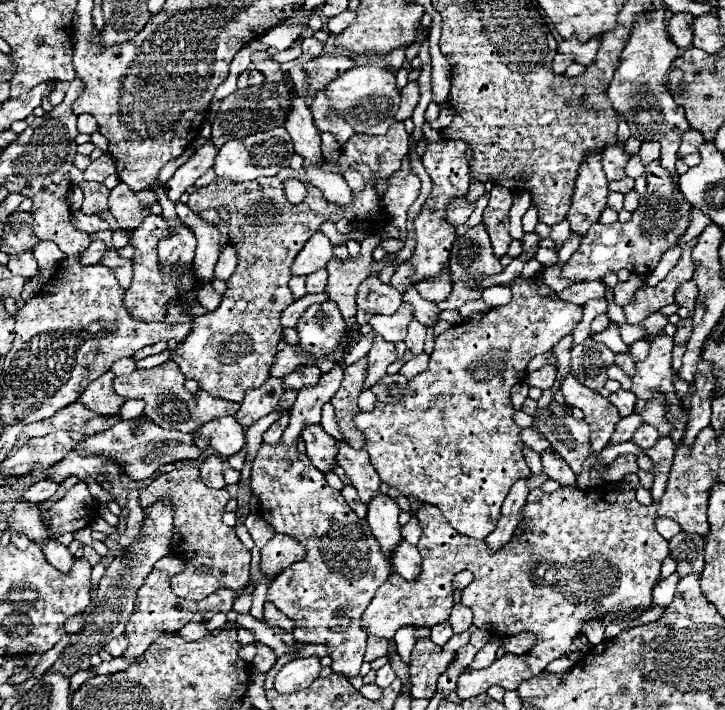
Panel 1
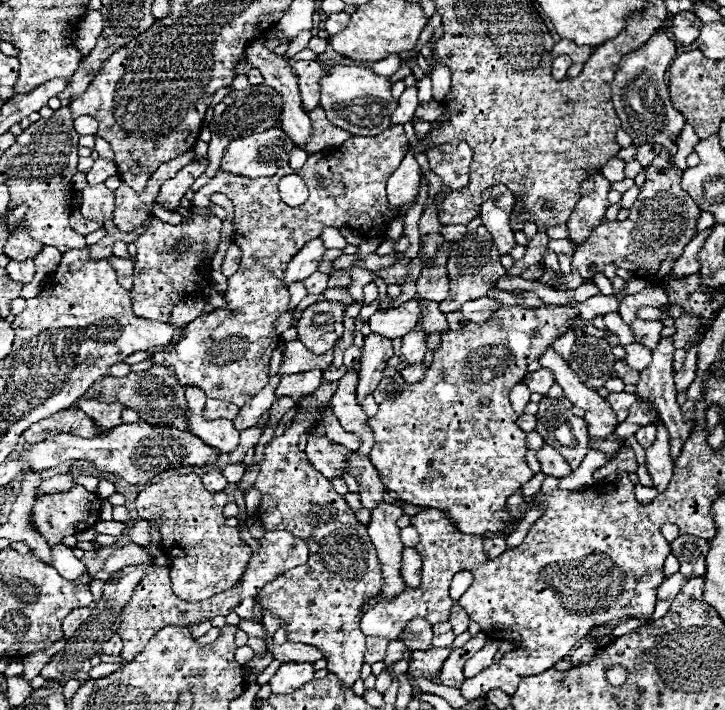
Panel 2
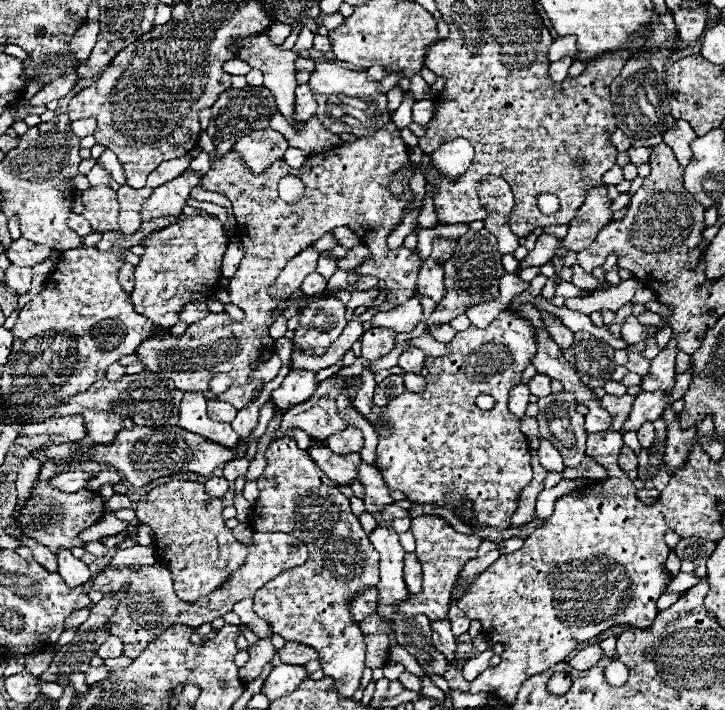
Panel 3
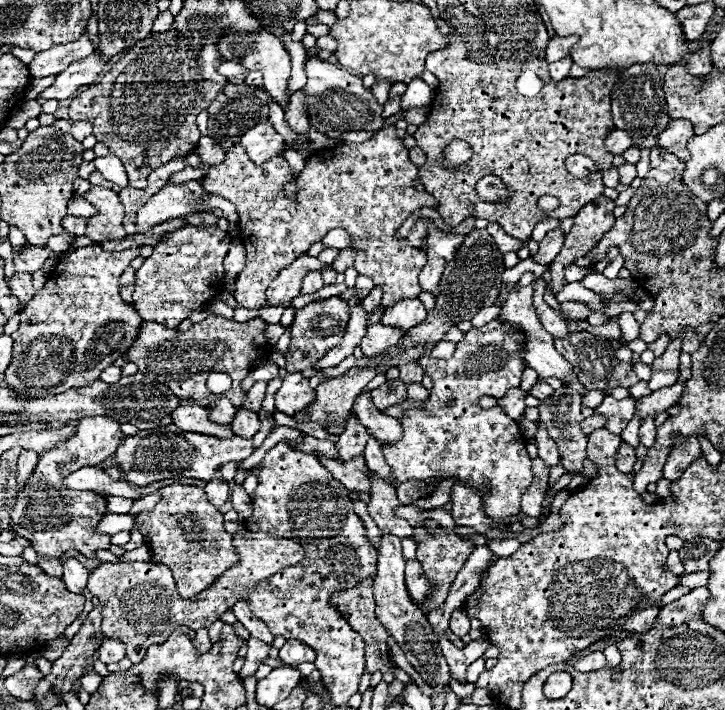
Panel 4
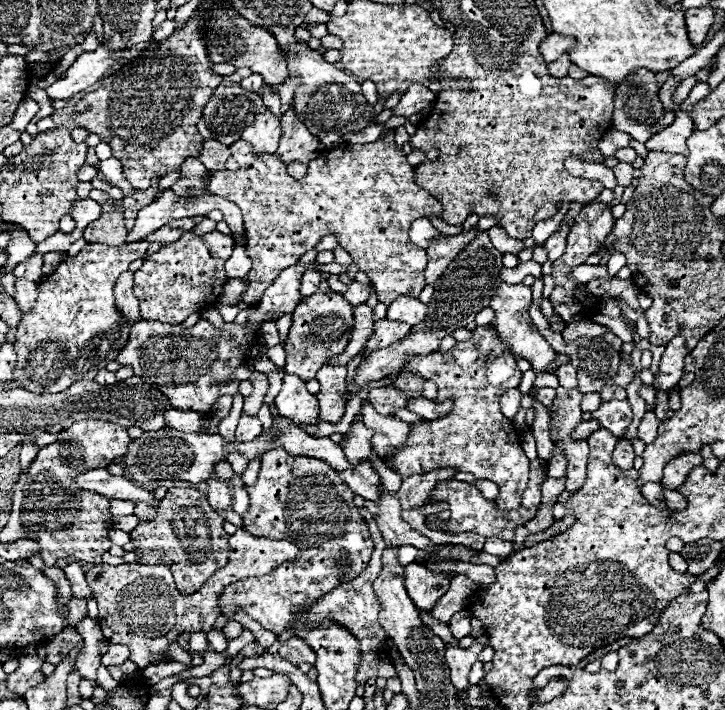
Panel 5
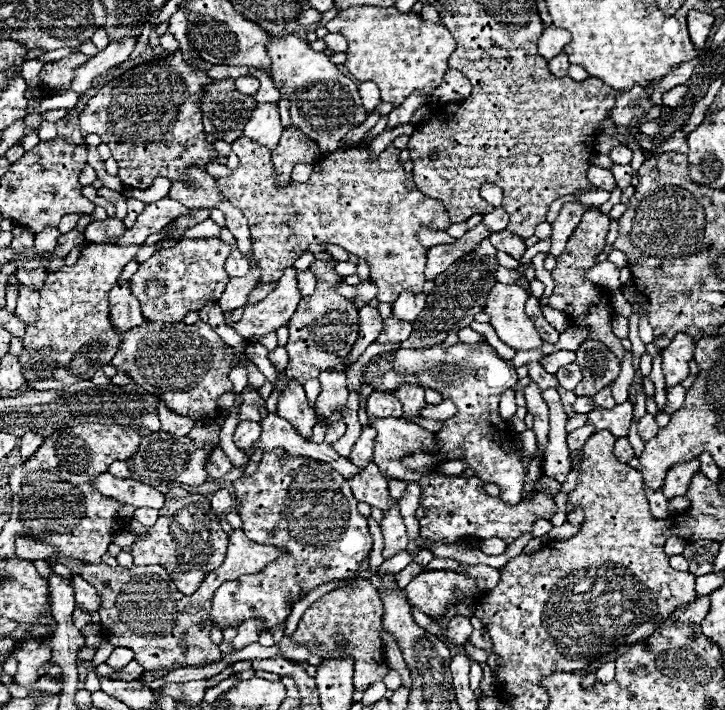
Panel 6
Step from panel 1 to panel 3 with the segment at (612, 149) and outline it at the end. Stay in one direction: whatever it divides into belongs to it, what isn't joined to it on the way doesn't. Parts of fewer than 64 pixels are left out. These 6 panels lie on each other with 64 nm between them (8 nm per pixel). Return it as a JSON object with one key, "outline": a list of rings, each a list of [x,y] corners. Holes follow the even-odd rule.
{"outline":[[[614,164],[614,166],[602,176],[602,182],[608,184],[608,186],[616,186],[616,184],[620,184],[622,180],[624,180],[624,176],[622,176],[622,166],[618,166],[618,164]]]}

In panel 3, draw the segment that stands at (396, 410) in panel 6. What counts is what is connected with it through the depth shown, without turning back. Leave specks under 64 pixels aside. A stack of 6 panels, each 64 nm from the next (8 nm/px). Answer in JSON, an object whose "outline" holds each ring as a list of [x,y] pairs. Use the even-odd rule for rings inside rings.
{"outline":[[[392,374],[392,376],[384,378],[384,380],[376,386],[376,392],[374,392],[374,404],[376,404],[376,406],[384,406],[384,404],[388,404],[392,398],[396,398],[398,394],[402,394],[404,390],[406,390],[406,388],[404,388],[402,376]]]}

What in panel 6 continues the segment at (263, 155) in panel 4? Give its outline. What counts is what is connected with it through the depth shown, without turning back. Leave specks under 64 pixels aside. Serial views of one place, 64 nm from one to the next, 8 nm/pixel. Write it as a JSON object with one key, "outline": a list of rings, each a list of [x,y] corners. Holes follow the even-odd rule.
{"outline":[[[258,104],[252,112],[250,122],[244,126],[244,136],[256,140],[260,146],[266,146],[268,150],[274,150],[282,136],[278,106]]]}

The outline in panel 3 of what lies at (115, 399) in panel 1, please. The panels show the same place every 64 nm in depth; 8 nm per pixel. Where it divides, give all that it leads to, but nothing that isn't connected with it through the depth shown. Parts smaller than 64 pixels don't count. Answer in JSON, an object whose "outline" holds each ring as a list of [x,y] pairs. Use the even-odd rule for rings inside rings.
{"outline":[[[86,408],[84,422],[86,422],[88,436],[82,438],[80,444],[108,444],[116,428],[122,428],[122,418],[116,412],[96,412]]]}

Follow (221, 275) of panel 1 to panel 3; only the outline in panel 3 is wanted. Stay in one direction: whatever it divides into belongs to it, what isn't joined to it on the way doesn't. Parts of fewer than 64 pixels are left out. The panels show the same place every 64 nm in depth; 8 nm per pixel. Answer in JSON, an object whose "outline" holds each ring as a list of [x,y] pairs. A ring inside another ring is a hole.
{"outline":[[[228,244],[226,252],[224,252],[224,258],[222,258],[222,274],[226,278],[232,278],[238,270],[238,264],[244,256],[244,248],[238,246],[238,244]]]}

